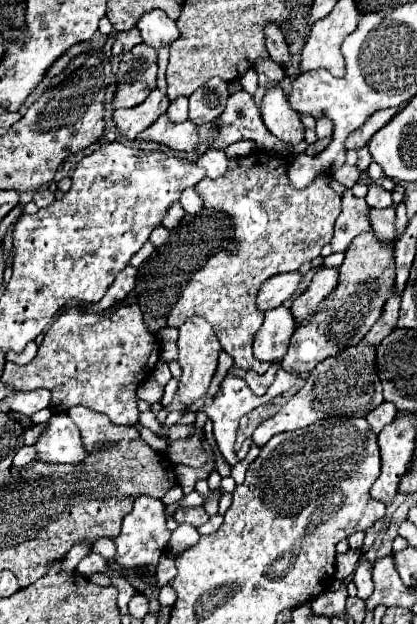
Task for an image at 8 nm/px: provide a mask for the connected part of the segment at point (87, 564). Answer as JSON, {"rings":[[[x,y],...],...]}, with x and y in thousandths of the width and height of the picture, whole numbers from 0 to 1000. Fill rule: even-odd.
{"rings":[[[223,885],[189,901],[185,917],[189,917],[189,920],[204,920],[209,926],[213,926],[218,920],[228,920],[228,917],[247,917],[247,920],[252,920],[252,917],[266,917],[266,920],[281,920],[281,923],[285,923],[281,913],[266,913],[266,910],[257,907],[257,897],[252,897],[247,891],[223,888]]]}

